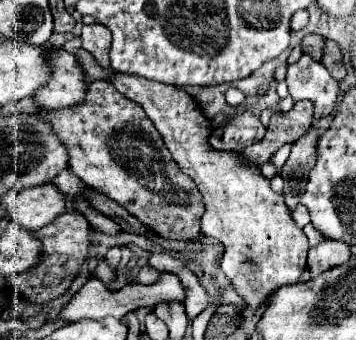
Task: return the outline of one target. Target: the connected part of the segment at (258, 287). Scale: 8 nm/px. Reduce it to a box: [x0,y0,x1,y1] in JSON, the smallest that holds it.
[110,71,310,309]

